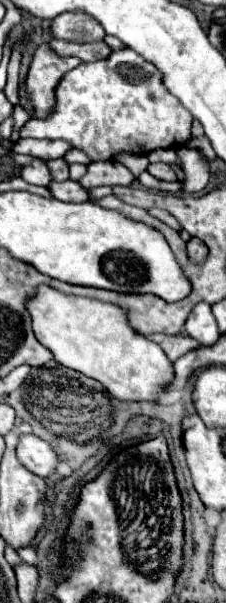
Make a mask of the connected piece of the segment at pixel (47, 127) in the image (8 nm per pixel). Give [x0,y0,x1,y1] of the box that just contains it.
[21,49,191,161]

